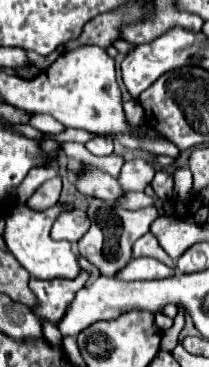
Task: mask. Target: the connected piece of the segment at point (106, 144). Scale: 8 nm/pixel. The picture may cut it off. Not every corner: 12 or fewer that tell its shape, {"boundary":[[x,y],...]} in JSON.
{"boundary":[[97,136],[85,144],[95,156],[113,154],[113,140]]}

